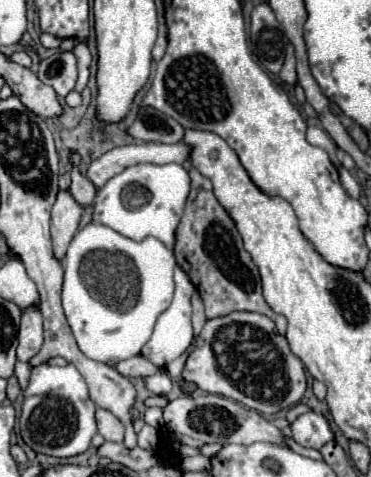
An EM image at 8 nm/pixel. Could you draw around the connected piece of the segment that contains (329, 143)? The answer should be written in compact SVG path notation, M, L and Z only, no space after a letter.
M310 126L308 128L308 134L306 134L306 140L312 144L312 146L318 146L318 148L324 148L328 152L328 156L336 162L336 144L334 140L330 140L330 136L326 136L326 130L318 128L318 126Z

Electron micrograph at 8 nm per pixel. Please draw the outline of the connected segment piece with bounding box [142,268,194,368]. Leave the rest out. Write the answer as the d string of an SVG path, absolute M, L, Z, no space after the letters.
M176 268L174 272L174 282L176 282L176 290L174 290L174 300L172 304L166 308L166 312L162 312L162 316L158 316L158 322L154 326L154 334L148 340L148 346L142 348L142 356L152 360L158 368L164 368L168 362L176 360L178 356L182 356L188 346L192 344L194 332L192 332L192 324L190 324L190 314L192 314L192 306L190 306L190 296L194 292L192 282L188 280L186 272L182 268Z

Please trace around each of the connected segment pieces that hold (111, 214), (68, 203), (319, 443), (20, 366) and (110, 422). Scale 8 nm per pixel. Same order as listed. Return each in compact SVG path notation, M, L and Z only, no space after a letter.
M136 164L110 178L100 188L100 192L96 192L92 218L94 222L100 222L136 242L148 236L158 238L166 248L174 252L176 226L181 220L188 192L190 178L182 166Z
M58 192L56 204L52 208L52 224L50 224L56 260L62 260L66 256L66 248L78 230L80 216L82 216L82 206L74 202L70 192Z
M310 410L308 414L298 416L292 422L292 438L302 444L302 446L312 446L316 450L320 450L326 442L334 440L334 432L326 420L326 416L316 414L314 410Z
M18 362L16 364L16 370L14 370L14 376L18 378L18 382L20 382L20 388L24 390L26 386L28 386L28 378L30 378L30 370L32 370L32 366L28 364L28 362Z
M96 408L96 422L98 422L98 432L104 436L104 440L122 442L124 426L112 412L106 412L104 408Z

